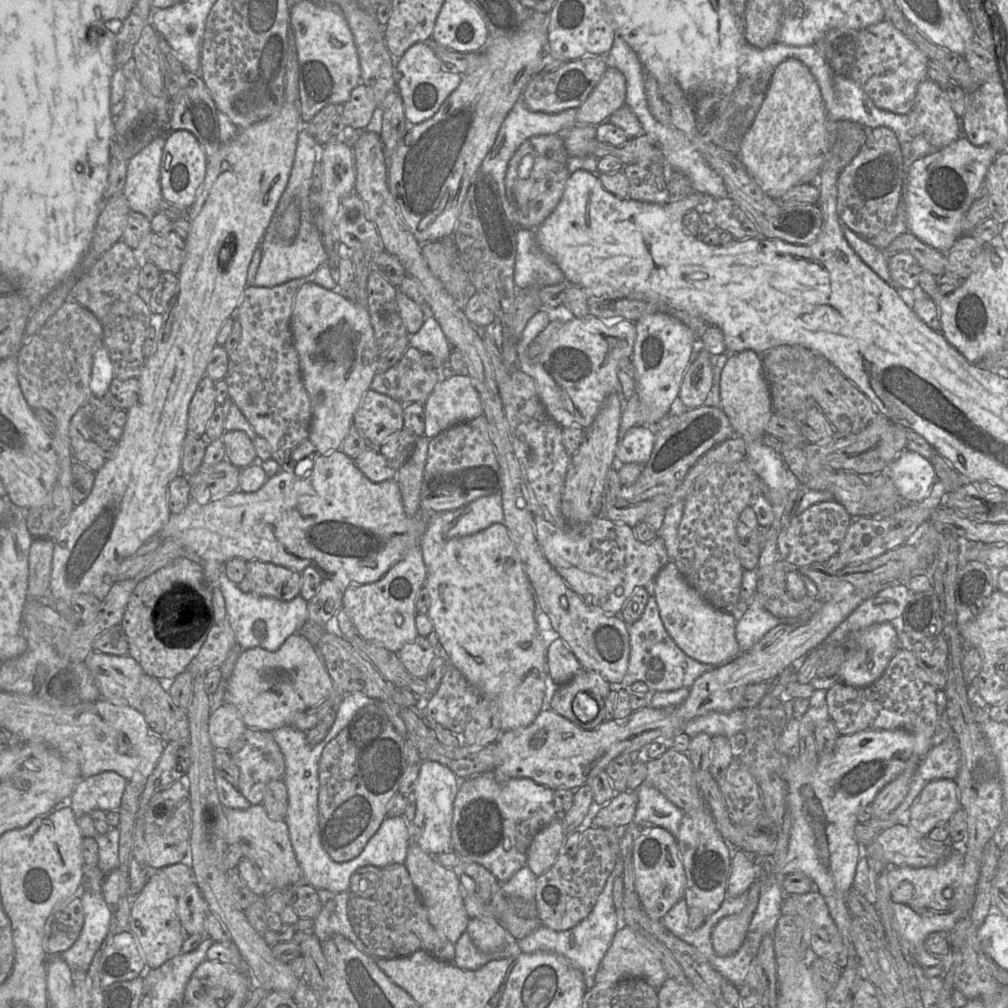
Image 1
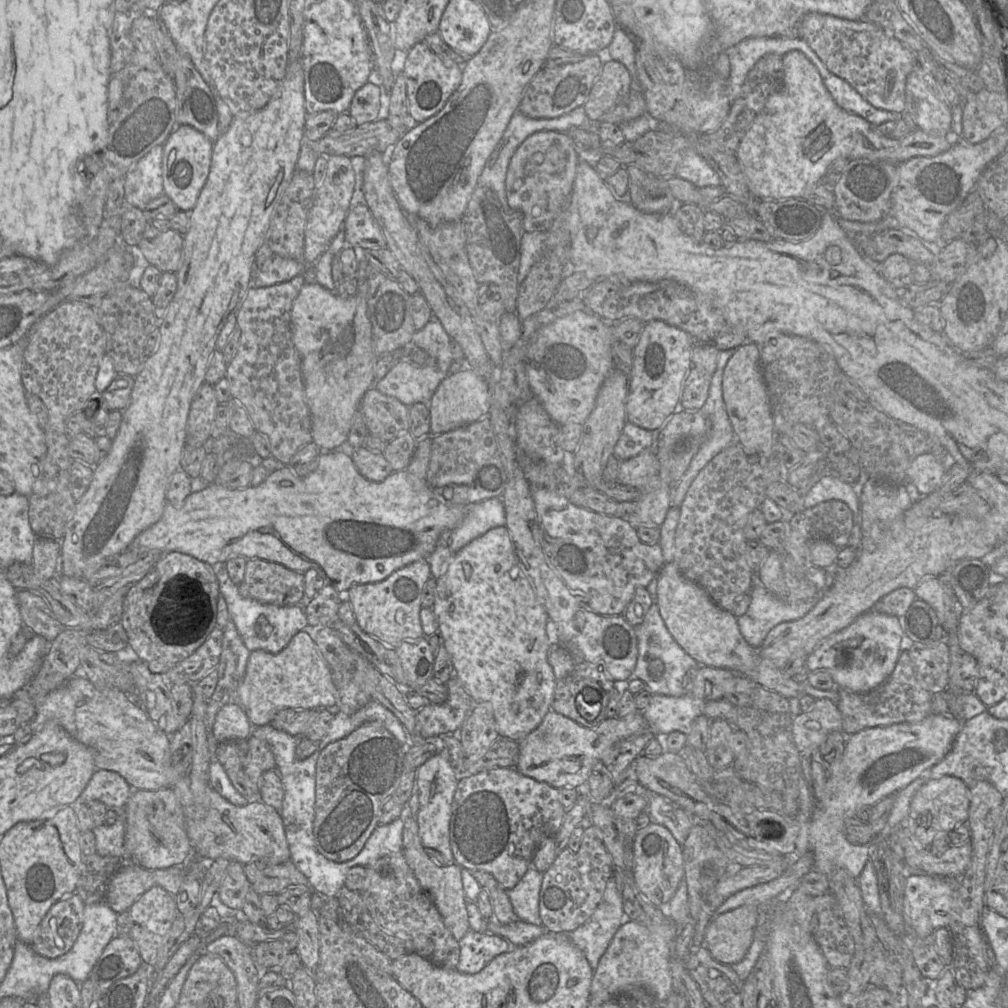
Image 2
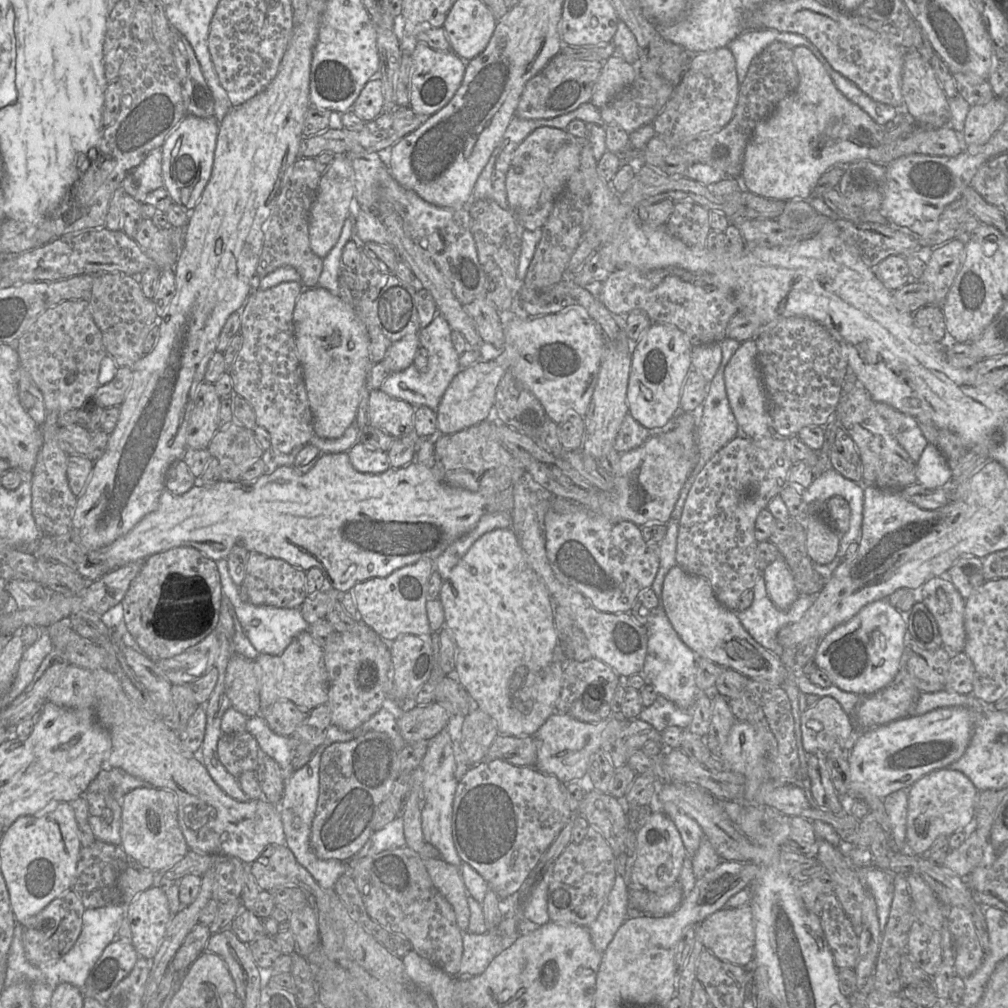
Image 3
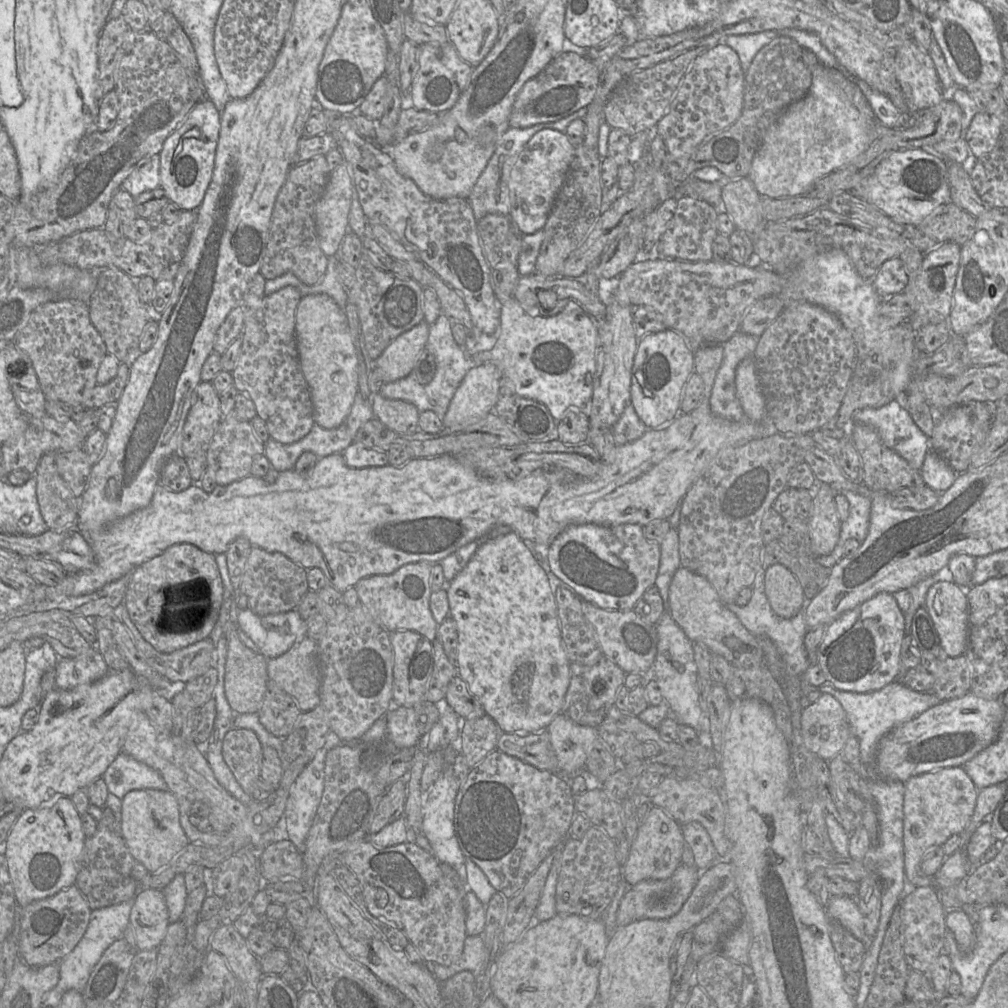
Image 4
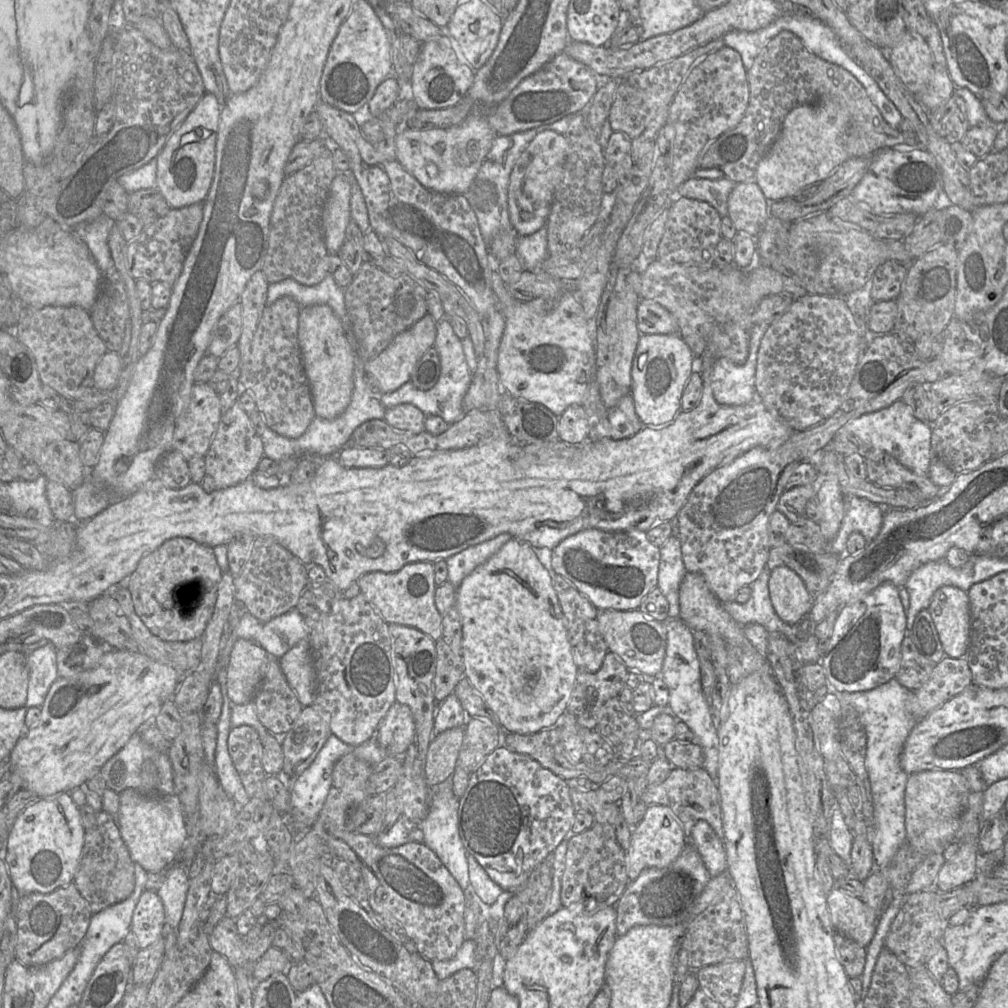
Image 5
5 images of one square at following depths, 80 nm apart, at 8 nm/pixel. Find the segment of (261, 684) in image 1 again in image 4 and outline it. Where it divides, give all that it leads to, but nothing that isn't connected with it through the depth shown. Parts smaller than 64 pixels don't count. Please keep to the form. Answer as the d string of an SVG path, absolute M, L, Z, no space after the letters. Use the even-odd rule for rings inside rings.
M307 635L296 641L283 655L268 659L267 675L269 682L292 696L302 712L314 709L320 704L320 670L317 659L317 643Z

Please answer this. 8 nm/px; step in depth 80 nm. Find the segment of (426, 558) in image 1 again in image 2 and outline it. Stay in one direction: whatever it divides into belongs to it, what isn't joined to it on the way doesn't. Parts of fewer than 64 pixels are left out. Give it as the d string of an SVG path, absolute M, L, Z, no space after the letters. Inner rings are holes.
M501 497L490 498L464 507L466 507L466 513L461 524L445 533L427 558L431 575L435 579L447 572L454 555L464 546L492 528L505 526L506 517Z

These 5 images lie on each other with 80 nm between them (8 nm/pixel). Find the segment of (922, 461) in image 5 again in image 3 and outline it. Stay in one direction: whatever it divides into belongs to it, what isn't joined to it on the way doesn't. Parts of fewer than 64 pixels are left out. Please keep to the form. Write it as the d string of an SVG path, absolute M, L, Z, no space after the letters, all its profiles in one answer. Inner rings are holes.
M878 403L876 408L887 422L892 435L916 464L929 444L918 426L917 420L885 403Z

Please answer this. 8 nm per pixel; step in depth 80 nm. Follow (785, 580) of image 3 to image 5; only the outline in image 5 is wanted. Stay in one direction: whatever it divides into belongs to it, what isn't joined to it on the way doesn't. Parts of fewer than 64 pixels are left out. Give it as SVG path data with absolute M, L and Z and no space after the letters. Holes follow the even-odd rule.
M787 567L772 569L768 588L772 606L782 621L796 625L808 615L813 600L795 572Z

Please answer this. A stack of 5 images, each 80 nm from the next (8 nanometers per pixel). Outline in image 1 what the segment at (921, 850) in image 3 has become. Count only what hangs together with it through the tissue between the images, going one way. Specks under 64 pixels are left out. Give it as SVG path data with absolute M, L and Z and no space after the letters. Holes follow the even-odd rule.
M937 779L922 789L907 813L907 824L927 836L937 825L948 822L962 808L955 780Z

